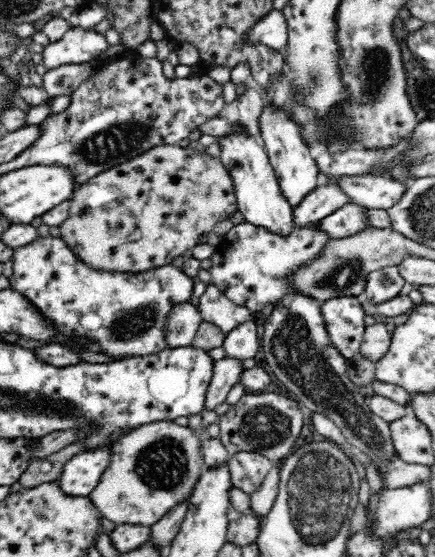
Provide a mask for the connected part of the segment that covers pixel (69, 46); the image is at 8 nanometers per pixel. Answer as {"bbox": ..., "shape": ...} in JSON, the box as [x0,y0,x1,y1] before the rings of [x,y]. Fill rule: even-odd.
{"bbox":[37,27,109,70],"shape":[[[71,27],[60,41],[38,49],[42,55],[37,60],[48,70],[59,65],[95,63],[109,47],[104,34],[96,32],[94,28]]]}

